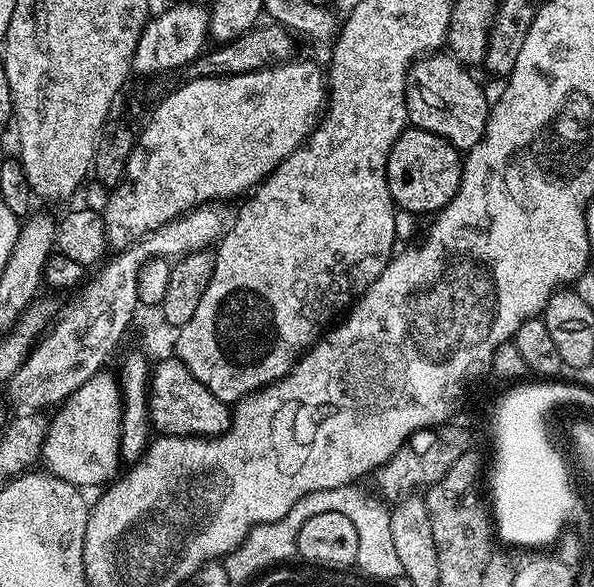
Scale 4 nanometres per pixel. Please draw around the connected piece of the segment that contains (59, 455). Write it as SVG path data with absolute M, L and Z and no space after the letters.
M109 372L92 376L92 380L80 384L80 388L66 398L55 414L58 415L54 419L49 419L42 445L41 461L46 462L45 469L79 488L105 487L119 473L122 457L122 390L117 377Z

